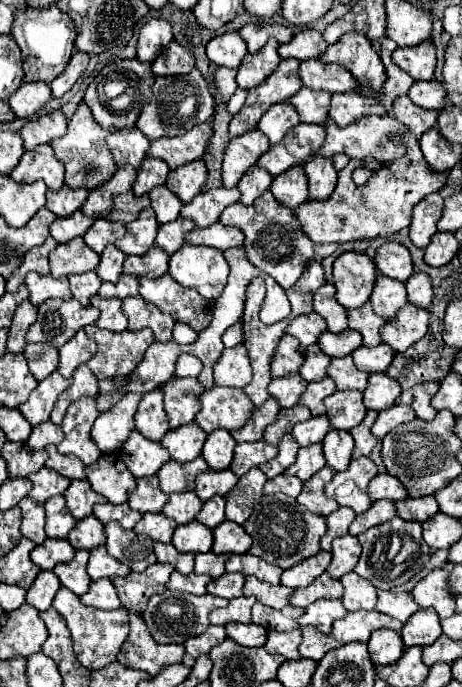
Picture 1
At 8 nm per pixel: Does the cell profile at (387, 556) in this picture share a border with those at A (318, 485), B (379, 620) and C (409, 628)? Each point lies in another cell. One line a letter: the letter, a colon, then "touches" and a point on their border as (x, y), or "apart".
A: apart
B: apart
C: apart

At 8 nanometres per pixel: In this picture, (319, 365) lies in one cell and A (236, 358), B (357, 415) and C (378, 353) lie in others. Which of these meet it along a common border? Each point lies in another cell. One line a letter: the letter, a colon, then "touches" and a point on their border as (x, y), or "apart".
A: apart
B: apart
C: apart

